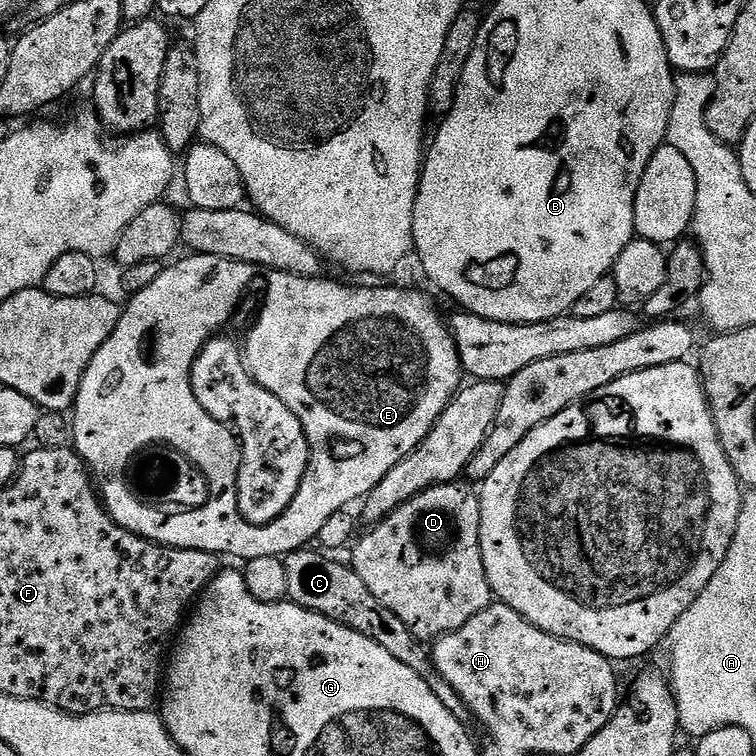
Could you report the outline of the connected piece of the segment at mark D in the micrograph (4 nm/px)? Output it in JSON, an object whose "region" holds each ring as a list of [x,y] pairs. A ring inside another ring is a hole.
{"region":[[[453,482],[422,490],[387,518],[371,525],[351,549],[351,568],[421,642],[435,642],[466,626],[474,614],[494,603],[482,566],[480,498],[467,486]]]}

